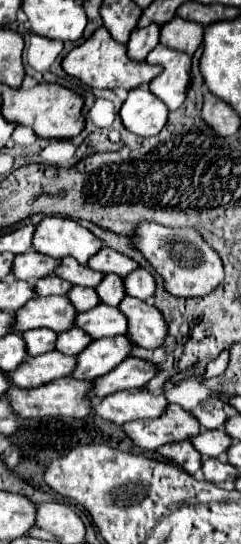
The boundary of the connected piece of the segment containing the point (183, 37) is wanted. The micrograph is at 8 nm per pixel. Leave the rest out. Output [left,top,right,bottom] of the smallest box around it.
[161,18,203,54]

